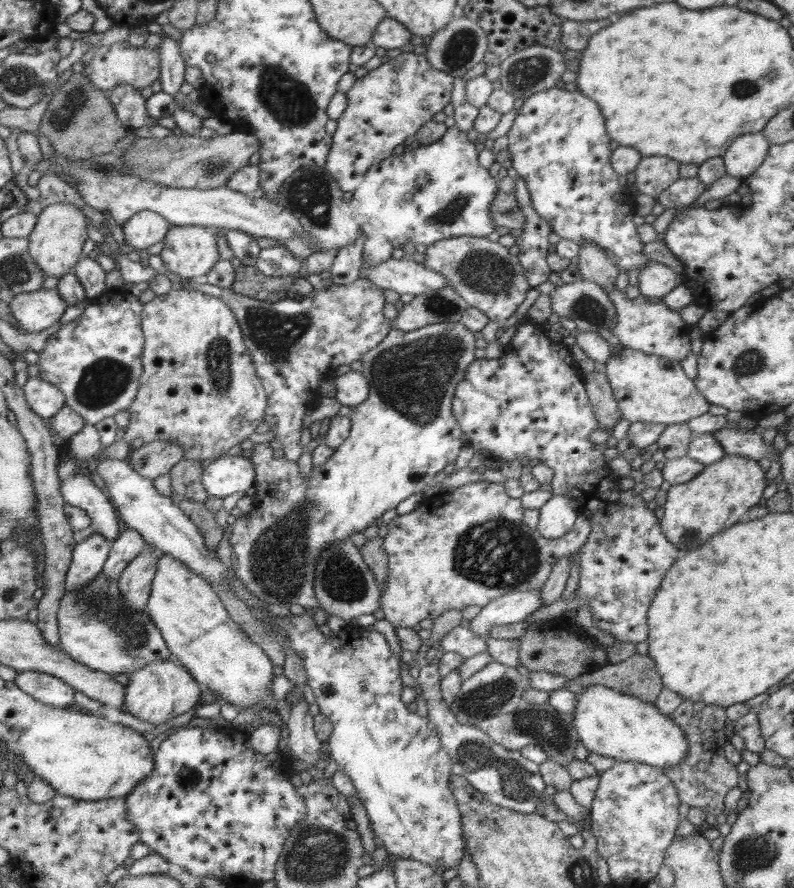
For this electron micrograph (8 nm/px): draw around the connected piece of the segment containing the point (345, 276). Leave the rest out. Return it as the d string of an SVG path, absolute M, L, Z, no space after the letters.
M361 232L361 236L352 244L338 251L330 270L334 285L350 285L361 278L360 268L364 262L362 251L366 239L365 234Z

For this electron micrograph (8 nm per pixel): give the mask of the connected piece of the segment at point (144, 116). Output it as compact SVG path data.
M117 84L108 96L123 127L135 131L143 126L158 126L157 119L146 112L146 98L129 84Z

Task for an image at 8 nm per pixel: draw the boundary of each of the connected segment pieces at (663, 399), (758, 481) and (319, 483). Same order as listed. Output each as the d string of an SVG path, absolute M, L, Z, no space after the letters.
M625 347L620 353L611 353L603 364L603 371L620 413L628 422L654 421L663 425L677 425L709 412L710 403L695 387L694 380L684 373L678 360L668 360Z
M726 453L718 462L705 466L692 480L672 485L667 491L664 515L659 521L662 534L685 553L723 529L743 521L766 490L766 468L765 463Z
M440 322L438 324L428 324L422 328L404 332L400 329L392 329L382 342L378 343L372 350L369 350L361 359L363 362L363 375L368 381L369 395L364 402L361 402L354 408L354 412L349 414L351 422L349 435L338 448L335 448L334 454L321 465L313 466L310 474L305 476L300 472L297 461L288 460L286 457L272 458L272 449L268 448L268 444L251 444L248 446L252 449L251 461L254 465L254 484L256 490L253 496L253 509L245 516L241 517L242 522L246 522L246 530L230 530L229 541L232 545L232 550L238 558L235 565L235 576L241 580L245 586L258 600L270 604L287 603L291 606L298 604L304 609L320 609L320 603L317 601L314 592L315 566L320 553L328 548L333 542L340 542L350 538L355 532L363 532L366 526L370 526L377 518L380 518L387 510L396 508L399 502L416 493L423 493L428 486L434 483L436 473L444 470L447 464L454 463L462 442L460 436L462 431L459 429L459 424L454 415L452 415L452 401L455 391L455 386L460 382L465 375L467 366L476 359L474 350L476 345L474 342L474 332L468 330L460 322Z

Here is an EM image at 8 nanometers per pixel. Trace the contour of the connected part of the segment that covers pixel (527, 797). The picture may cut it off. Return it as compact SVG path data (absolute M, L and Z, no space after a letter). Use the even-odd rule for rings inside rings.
M423 661L418 674L416 681L422 688L422 697L427 704L428 720L435 728L442 747L452 761L451 774L466 778L492 804L524 814L534 813L538 802L544 796L545 788L545 783L539 773L539 765L524 759L519 751L507 750L496 744L478 727L460 724L455 719L453 711L442 701L442 677L437 665L429 665L428 662Z

